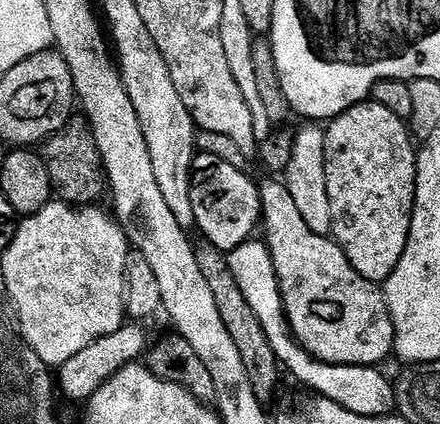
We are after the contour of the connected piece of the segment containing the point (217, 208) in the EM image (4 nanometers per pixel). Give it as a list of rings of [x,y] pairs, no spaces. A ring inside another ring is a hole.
[[[199,154],[197,166],[198,169],[191,176],[191,199],[197,230],[219,250],[230,252],[240,249],[261,222],[261,211],[256,205],[256,191],[243,190],[244,171],[224,162],[216,162],[213,156]],[[200,168],[203,170],[199,170]]]

